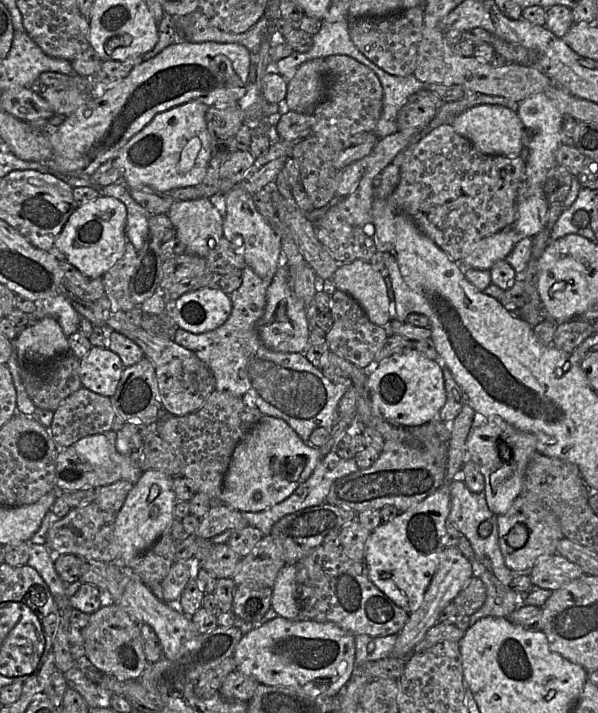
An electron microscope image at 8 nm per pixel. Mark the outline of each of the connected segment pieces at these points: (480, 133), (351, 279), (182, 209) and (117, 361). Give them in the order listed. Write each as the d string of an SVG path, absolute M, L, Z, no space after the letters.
M493 104L477 105L454 117L450 123L455 132L467 138L484 154L516 157L521 153L523 124L517 113L507 107Z
M355 260L340 264L332 281L337 290L349 294L357 301L368 319L386 327L392 318L385 281L368 261Z
M200 197L196 200L176 201L167 212L176 234L185 248L185 253L205 257L223 237L223 215L209 198Z
M92 346L79 361L82 385L92 392L112 397L125 368L120 357L108 348Z

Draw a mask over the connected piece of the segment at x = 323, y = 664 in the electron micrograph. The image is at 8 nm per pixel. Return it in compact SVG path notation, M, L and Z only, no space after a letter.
M274 618L245 634L234 652L236 670L259 684L282 686L307 697L338 696L355 669L355 635L334 622Z

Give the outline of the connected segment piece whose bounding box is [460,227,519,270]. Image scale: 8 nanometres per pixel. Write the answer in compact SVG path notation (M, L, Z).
M512 227L505 228L477 242L460 262L466 268L490 270L500 260L505 260L519 241Z

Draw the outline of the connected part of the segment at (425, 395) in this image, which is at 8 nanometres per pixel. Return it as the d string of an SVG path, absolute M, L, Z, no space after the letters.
M413 348L373 366L368 371L367 385L371 401L381 415L405 426L419 426L435 420L447 400L443 370L435 360Z

